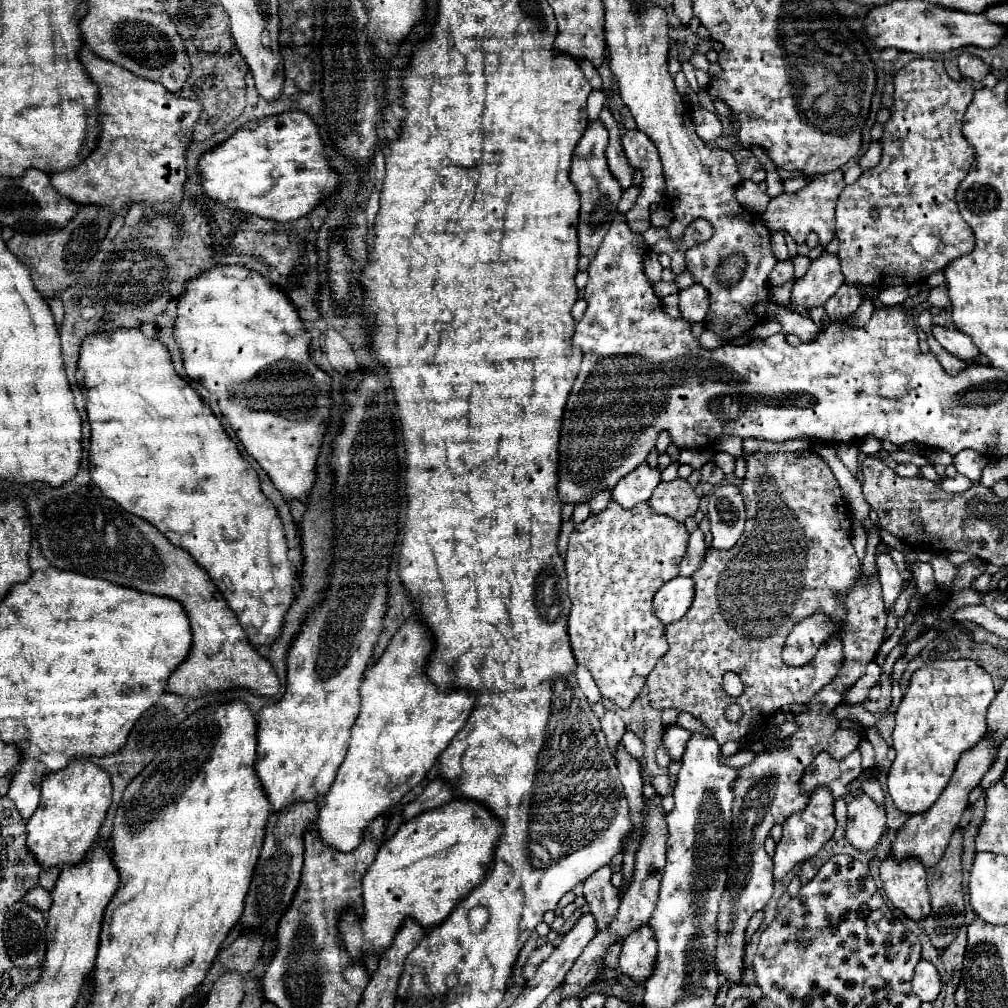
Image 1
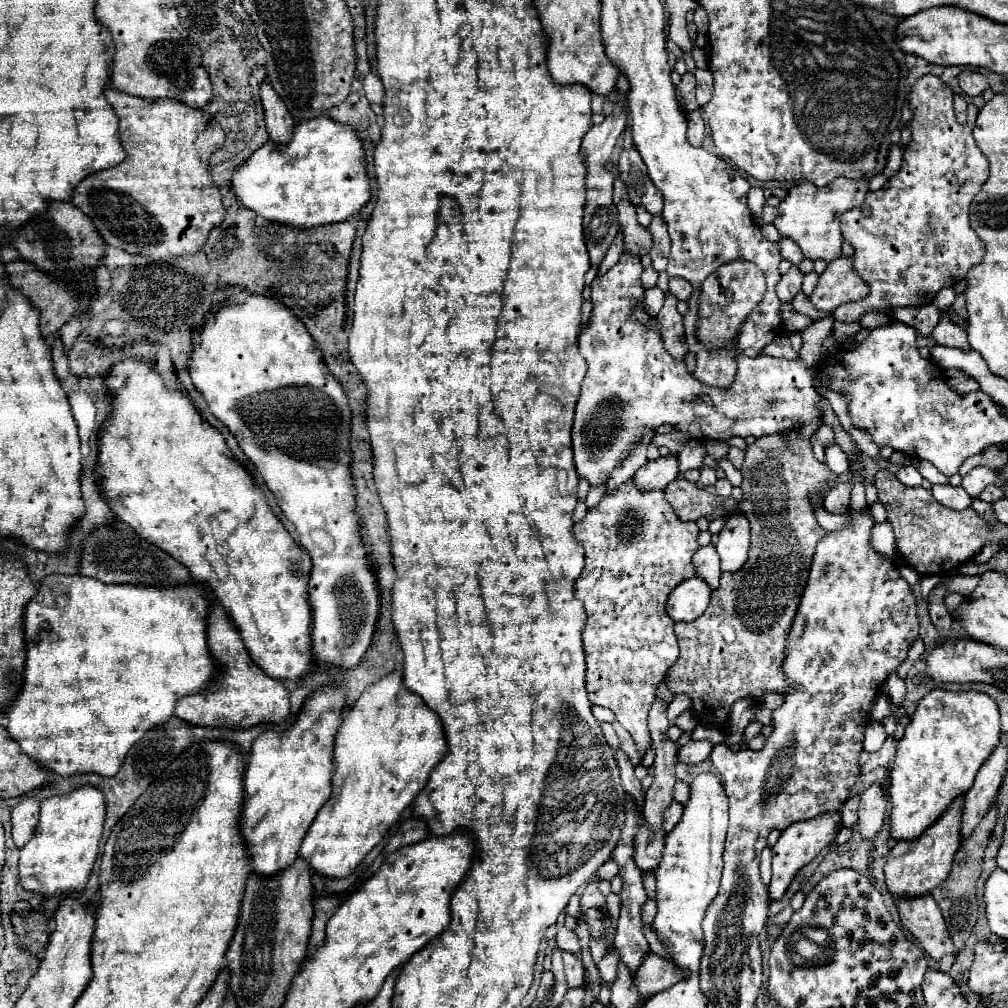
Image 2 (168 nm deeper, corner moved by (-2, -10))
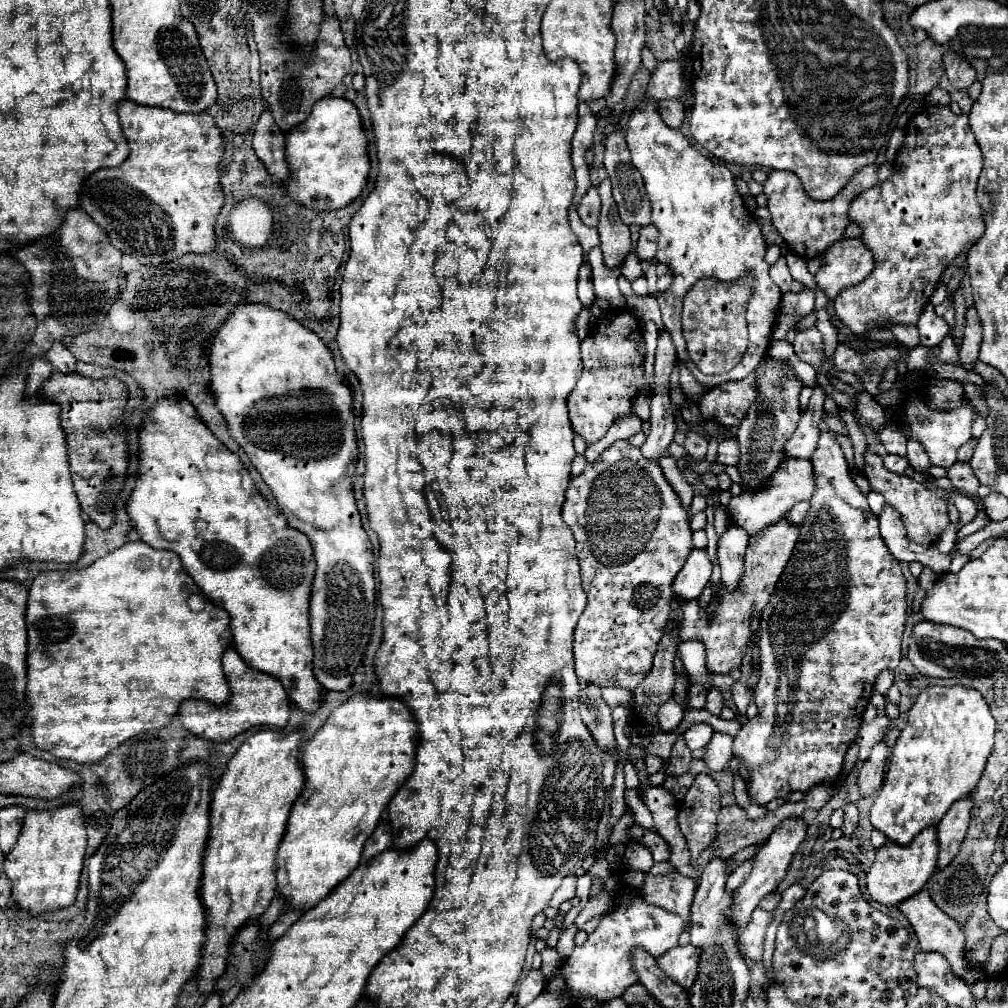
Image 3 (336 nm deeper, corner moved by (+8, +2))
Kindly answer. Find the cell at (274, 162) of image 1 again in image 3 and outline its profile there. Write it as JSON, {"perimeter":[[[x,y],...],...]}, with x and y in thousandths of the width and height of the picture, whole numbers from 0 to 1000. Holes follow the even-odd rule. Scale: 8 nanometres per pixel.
{"perimeter":[[[321,96],[317,98],[306,118],[292,126],[284,134],[284,160],[288,166],[288,178],[282,182],[286,193],[298,203],[310,209],[329,209],[347,203],[363,186],[367,176],[367,156],[365,156],[365,138],[361,132],[359,116],[353,104],[339,96]]]}

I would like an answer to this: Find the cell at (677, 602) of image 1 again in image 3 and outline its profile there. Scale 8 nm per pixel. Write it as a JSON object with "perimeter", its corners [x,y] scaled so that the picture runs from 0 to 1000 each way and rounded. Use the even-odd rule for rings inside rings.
{"perimeter":[[[687,545],[679,563],[675,564],[675,568],[671,570],[671,574],[667,578],[667,586],[677,590],[681,596],[692,594],[704,576],[706,563],[708,561],[706,561],[700,545]]]}

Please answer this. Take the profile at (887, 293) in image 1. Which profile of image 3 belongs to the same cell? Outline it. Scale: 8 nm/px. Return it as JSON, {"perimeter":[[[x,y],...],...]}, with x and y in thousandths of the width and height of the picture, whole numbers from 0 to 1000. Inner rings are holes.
{"perimeter":[[[921,301],[915,309],[913,318],[911,318],[911,328],[914,341],[923,344],[931,342],[937,334],[942,332],[942,322],[937,316],[933,316],[927,311],[927,305]]]}

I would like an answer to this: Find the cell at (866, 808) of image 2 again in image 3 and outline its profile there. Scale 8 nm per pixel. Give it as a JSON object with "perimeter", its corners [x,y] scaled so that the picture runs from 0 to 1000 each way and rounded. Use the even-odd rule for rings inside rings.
{"perimeter":[[[873,735],[865,741],[863,751],[855,757],[855,761],[851,765],[851,783],[853,783],[855,791],[865,791],[875,781],[881,749],[883,749],[883,745],[881,745],[879,735]]]}

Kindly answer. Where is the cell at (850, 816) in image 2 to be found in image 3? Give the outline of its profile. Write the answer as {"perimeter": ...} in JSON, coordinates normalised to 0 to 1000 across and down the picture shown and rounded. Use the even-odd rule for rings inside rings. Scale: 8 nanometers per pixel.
{"perimeter":[[[841,797],[837,805],[839,805],[839,811],[837,811],[835,824],[837,824],[837,828],[845,828],[847,822],[851,820],[851,803],[849,803],[847,797]]]}

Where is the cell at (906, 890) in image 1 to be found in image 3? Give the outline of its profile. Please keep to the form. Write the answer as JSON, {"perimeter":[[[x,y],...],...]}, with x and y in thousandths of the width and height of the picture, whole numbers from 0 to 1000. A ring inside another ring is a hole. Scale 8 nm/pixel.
{"perimeter":[[[913,884],[913,886],[905,888],[905,890],[899,892],[897,896],[893,896],[891,902],[893,902],[893,904],[901,910],[901,914],[905,916],[905,920],[907,920],[907,924],[909,924],[909,928],[911,928],[911,936],[913,936],[913,939],[915,939],[917,943],[933,943],[933,945],[940,951],[944,963],[946,963],[952,971],[956,971],[956,973],[960,973],[960,975],[970,975],[970,973],[978,971],[978,961],[976,961],[974,957],[964,957],[962,951],[958,949],[958,928],[956,928],[954,920],[950,918],[948,912],[944,912],[942,908],[938,908],[937,904],[933,904],[933,902],[929,900],[929,896],[923,892],[921,884]]]}

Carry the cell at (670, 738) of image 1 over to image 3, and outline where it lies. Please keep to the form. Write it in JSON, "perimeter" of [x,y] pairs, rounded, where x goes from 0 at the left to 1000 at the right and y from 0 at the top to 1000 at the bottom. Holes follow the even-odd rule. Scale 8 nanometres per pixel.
{"perimeter":[[[688,717],[681,727],[679,727],[679,733],[681,733],[681,739],[688,745],[688,743],[694,743],[698,739],[702,739],[704,731],[706,731],[706,721],[702,717]]]}

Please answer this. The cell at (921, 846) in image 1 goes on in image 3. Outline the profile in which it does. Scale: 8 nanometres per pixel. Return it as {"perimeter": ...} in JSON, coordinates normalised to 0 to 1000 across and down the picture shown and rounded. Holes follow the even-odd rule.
{"perimeter":[[[927,820],[913,824],[899,840],[879,834],[879,838],[869,844],[869,852],[859,866],[859,882],[863,890],[879,900],[885,900],[909,888],[913,882],[917,882],[919,874],[929,864],[929,850],[931,850],[931,832]]]}

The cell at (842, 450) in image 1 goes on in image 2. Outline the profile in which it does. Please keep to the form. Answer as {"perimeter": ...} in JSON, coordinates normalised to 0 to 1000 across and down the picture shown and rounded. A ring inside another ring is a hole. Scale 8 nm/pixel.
{"perimeter":[[[831,441],[819,443],[819,461],[825,467],[841,467],[841,453]]]}

